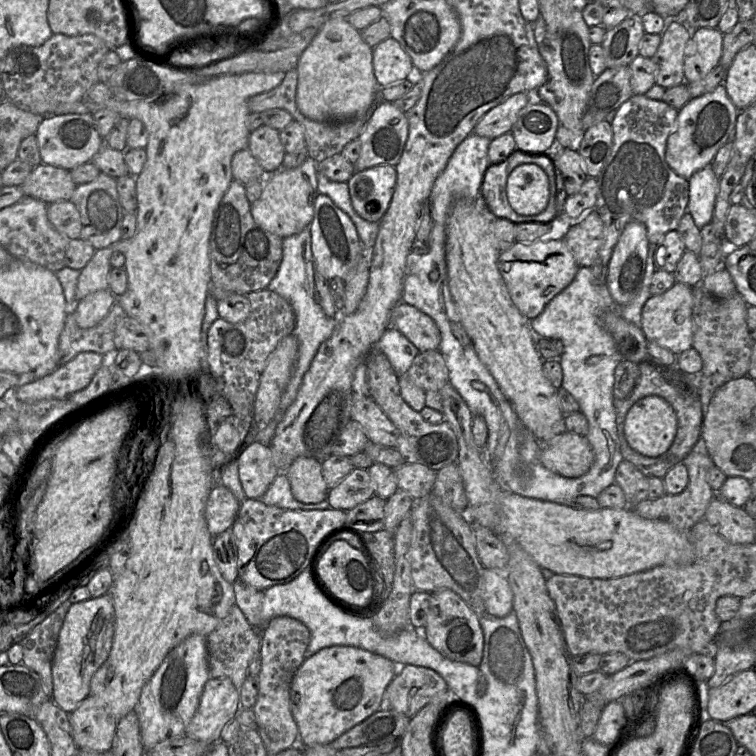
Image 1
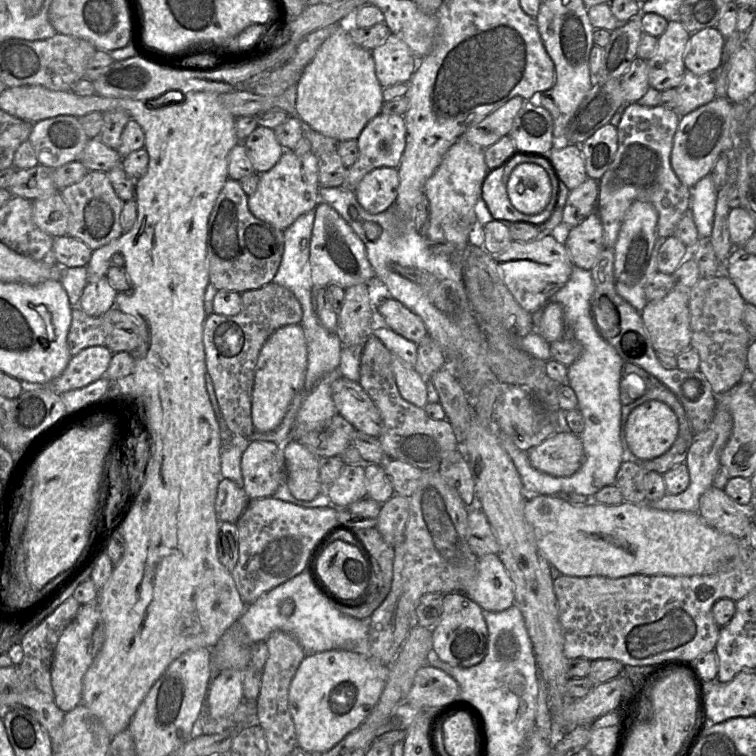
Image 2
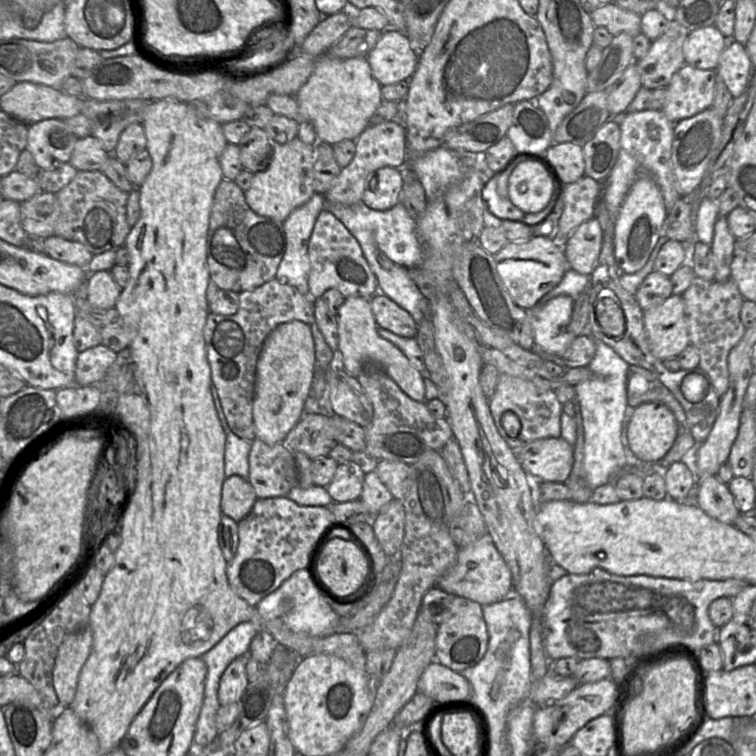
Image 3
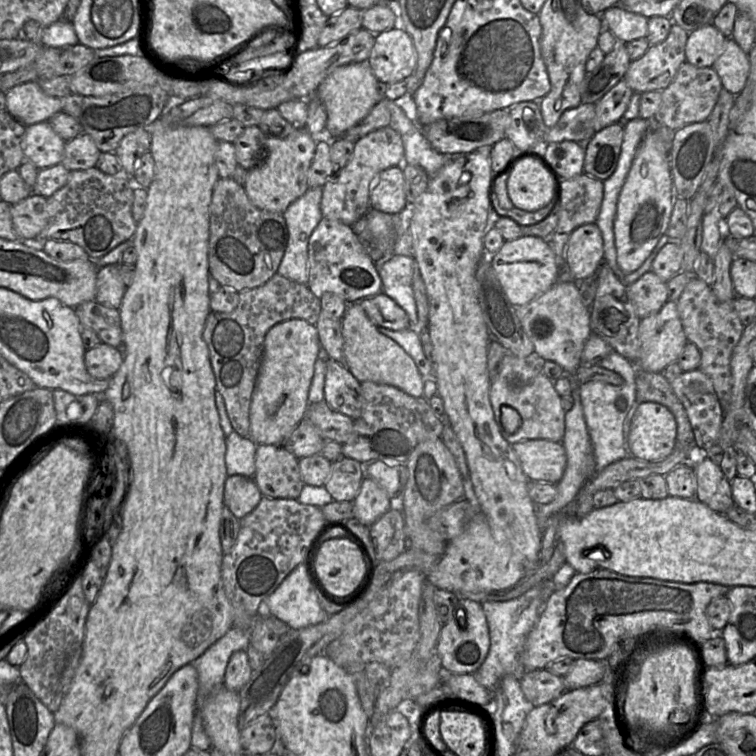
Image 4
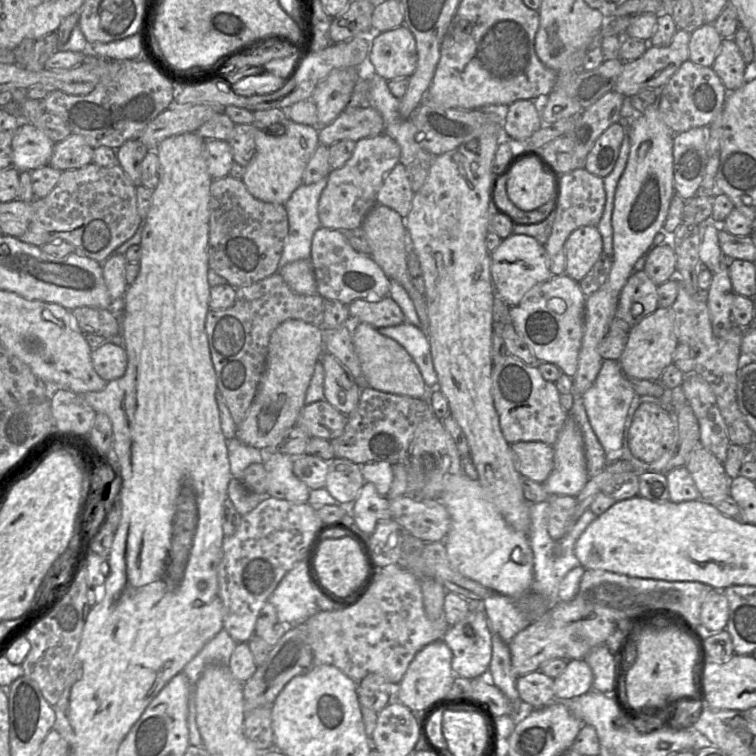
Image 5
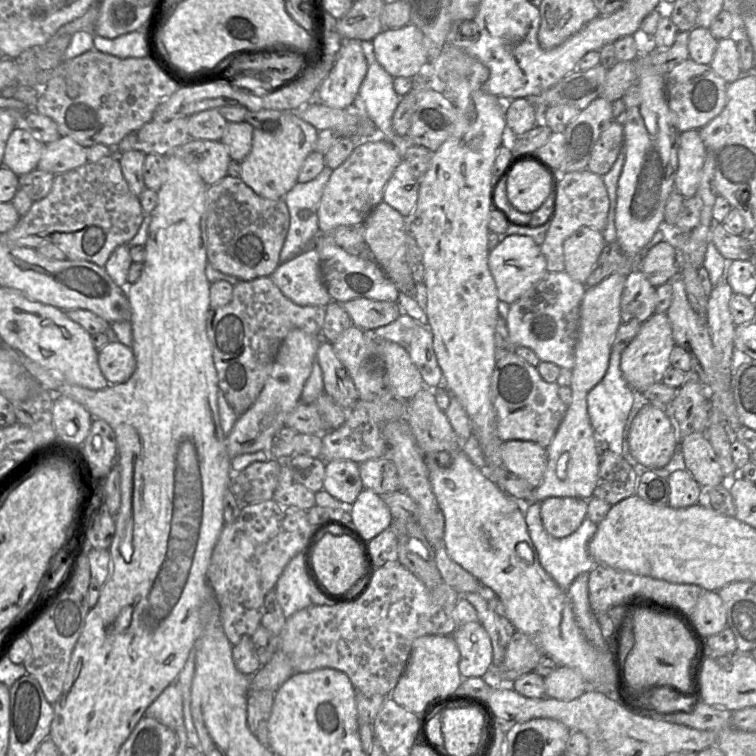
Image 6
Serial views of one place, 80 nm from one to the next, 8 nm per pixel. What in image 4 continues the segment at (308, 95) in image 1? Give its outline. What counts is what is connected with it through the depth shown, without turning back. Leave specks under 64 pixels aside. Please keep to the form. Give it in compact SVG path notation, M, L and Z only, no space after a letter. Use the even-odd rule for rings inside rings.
M368 59L336 68L318 86L314 96L319 98L327 112L326 134L337 139L361 122L383 98L382 87L372 72Z

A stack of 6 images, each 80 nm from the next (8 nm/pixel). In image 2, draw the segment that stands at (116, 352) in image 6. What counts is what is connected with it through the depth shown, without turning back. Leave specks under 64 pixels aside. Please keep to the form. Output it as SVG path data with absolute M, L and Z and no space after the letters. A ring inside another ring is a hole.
M92 346L85 348L76 356L71 357L66 369L60 376L56 377L45 385L37 386L47 386L59 395L70 390L83 388L105 376L112 355L113 352L111 352L106 346Z

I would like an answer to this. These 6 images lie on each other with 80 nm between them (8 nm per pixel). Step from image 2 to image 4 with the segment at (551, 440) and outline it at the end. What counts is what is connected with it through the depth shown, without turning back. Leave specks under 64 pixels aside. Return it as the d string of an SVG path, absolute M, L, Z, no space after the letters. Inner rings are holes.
M525 440L512 444L512 448L528 480L558 483L562 479L567 458L561 442Z

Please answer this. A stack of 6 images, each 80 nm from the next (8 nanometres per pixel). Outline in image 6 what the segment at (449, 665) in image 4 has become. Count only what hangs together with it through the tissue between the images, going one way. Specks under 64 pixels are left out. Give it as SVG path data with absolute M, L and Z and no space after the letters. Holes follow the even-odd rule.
M479 621L469 622L459 626L452 636L460 652L462 678L487 677L492 668L493 647L484 626Z

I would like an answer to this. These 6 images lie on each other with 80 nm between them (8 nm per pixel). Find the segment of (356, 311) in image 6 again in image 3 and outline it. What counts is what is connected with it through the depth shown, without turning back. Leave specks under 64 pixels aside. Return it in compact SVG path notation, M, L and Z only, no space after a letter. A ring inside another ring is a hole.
M377 292L371 297L370 304L378 326L401 337L416 338L418 324L405 309L392 299Z

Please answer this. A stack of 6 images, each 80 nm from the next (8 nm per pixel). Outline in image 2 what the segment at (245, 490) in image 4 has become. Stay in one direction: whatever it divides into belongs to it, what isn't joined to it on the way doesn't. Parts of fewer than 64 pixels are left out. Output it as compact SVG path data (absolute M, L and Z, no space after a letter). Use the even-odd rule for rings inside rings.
M223 478L218 485L215 512L220 522L236 523L249 503L245 490L234 481Z

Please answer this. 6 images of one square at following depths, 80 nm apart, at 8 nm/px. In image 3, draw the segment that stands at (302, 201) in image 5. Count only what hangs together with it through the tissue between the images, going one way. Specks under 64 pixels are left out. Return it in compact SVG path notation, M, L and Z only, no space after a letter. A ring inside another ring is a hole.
M315 193L309 201L294 209L283 222L286 248L275 279L295 287L303 295L310 295L309 240L318 215L325 209L325 201L324 195Z

